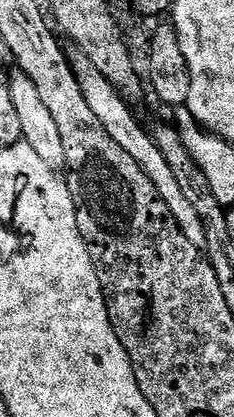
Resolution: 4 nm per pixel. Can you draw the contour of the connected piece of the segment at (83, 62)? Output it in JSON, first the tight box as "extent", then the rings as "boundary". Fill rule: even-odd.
{"extent":[68,47,205,250],"boundary":[[[74,47],[69,50],[68,56],[72,71],[80,83],[80,91],[84,95],[84,99],[88,99],[88,107],[92,107],[92,115],[96,115],[96,119],[100,119],[104,131],[108,131],[108,135],[112,135],[112,139],[116,139],[116,143],[120,143],[120,147],[124,147],[124,151],[128,151],[128,155],[132,155],[132,159],[136,159],[136,163],[140,163],[144,175],[148,175],[148,179],[152,179],[152,187],[156,187],[160,199],[164,199],[164,203],[168,207],[172,219],[176,219],[180,231],[184,231],[184,235],[195,247],[205,250],[204,223],[200,223],[198,212],[193,209],[190,200],[183,195],[178,180],[172,172],[172,167],[168,167],[164,155],[160,152],[160,147],[156,147],[153,136],[142,130],[142,125],[134,118],[134,113],[130,110],[133,108],[128,104],[126,98],[116,91],[116,87],[112,87],[112,83],[108,83],[108,79],[104,79],[104,75],[100,75],[100,71],[96,71],[96,67],[92,63],[92,59],[88,59],[88,55]]]}

